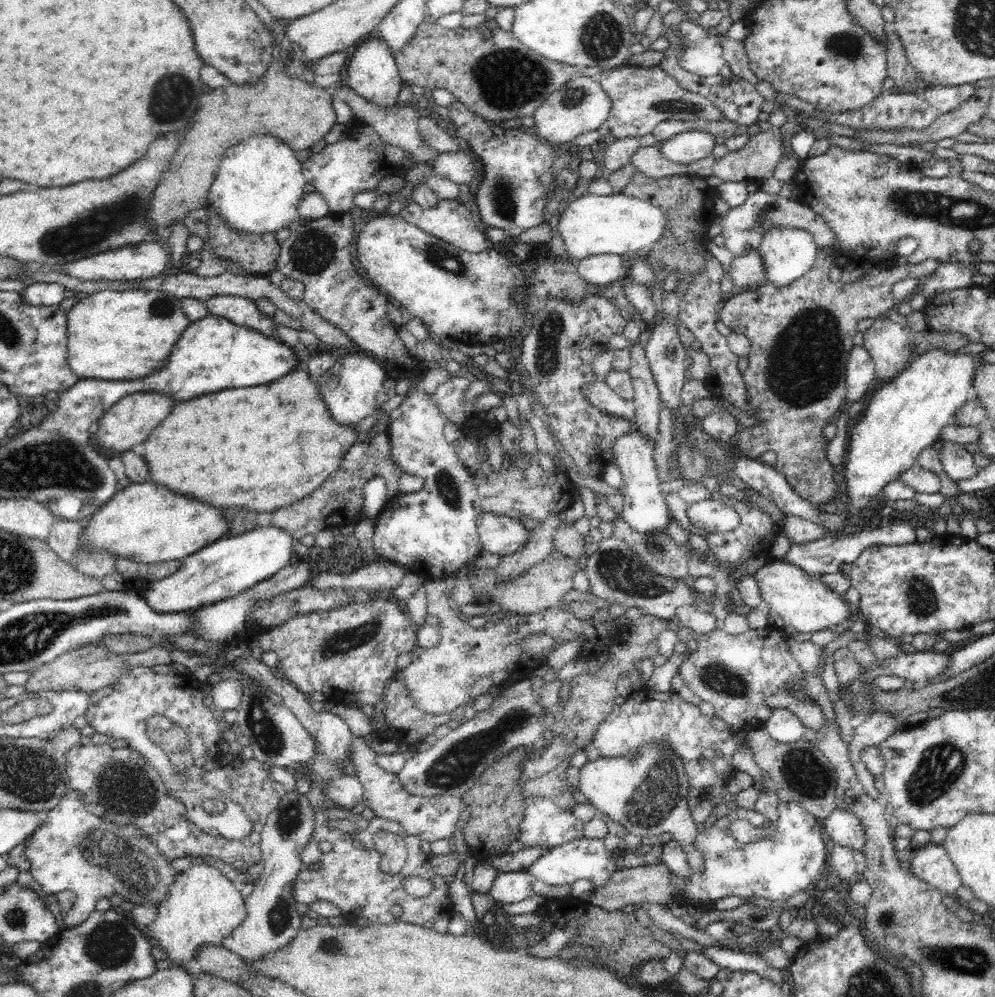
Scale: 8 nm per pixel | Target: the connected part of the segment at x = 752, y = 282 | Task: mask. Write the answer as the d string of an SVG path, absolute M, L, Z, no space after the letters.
M759 251L749 252L746 256L736 256L727 270L735 291L754 290L764 283L766 273Z

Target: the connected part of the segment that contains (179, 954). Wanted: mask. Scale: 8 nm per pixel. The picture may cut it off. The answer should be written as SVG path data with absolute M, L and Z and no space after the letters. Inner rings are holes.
M200 862L179 872L157 906L156 918L148 925L148 930L158 940L158 946L166 951L172 967L187 970L196 980L196 975L204 974L195 969L198 948L204 944L223 946L224 938L242 924L246 915L240 891L218 869Z

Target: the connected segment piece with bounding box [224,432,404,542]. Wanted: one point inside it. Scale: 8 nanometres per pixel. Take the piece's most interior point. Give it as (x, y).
(338, 502)

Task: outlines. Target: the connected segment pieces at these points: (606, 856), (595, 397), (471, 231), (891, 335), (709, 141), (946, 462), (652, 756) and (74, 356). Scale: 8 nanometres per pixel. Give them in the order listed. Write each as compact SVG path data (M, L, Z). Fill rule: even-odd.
M582 837L547 850L528 867L528 872L550 886L572 885L576 880L590 880L594 886L604 886L612 872L618 870L612 857L614 853L606 849L603 840Z
M596 380L588 382L583 387L582 392L584 392L584 396L592 405L607 415L625 418L626 420L635 420L636 407L633 400L627 401L619 397L616 392L610 389L608 383Z
M438 200L438 204L434 204L432 208L424 208L418 203L407 202L399 215L408 224L413 224L424 232L448 242L448 244L453 244L466 252L479 253L490 247L487 235L484 235L476 227L476 222L472 219L474 214L472 214L470 204L464 204L458 200Z
M882 317L863 332L863 347L874 359L878 378L891 380L914 360L913 336L907 328Z
M694 130L657 142L656 146L668 160L676 164L690 164L710 156L715 139L708 130Z
M942 440L943 449L938 454L942 463L942 468L954 482L958 480L969 480L978 474L979 469L972 460L972 455L966 450L964 444L953 441Z
M650 742L638 746L630 756L606 758L593 754L580 770L578 791L590 801L598 814L603 813L618 822L624 830L646 841L669 832L684 848L688 865L693 871L703 871L702 851L694 846L696 821L690 814L686 794L689 792L688 774L681 758L669 748Z
M108 288L81 299L67 312L67 355L70 370L80 378L136 380L152 374L170 356L172 344L182 336L191 320L184 314L181 299L170 293L142 289Z

